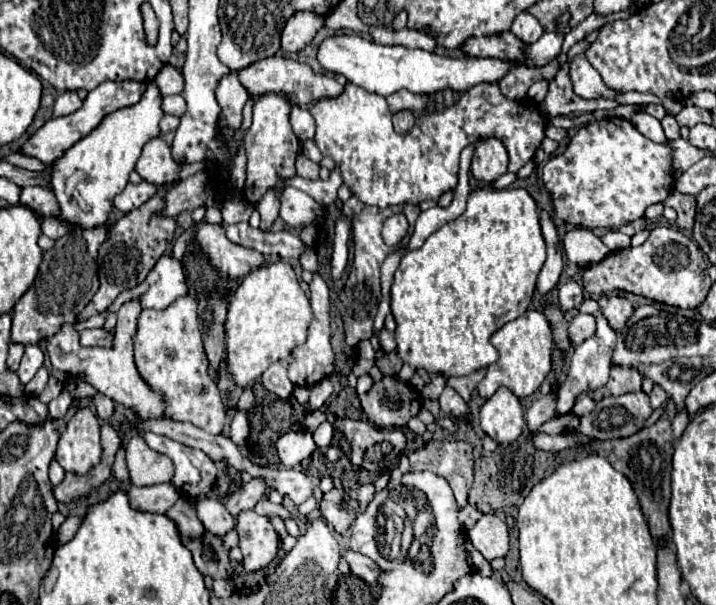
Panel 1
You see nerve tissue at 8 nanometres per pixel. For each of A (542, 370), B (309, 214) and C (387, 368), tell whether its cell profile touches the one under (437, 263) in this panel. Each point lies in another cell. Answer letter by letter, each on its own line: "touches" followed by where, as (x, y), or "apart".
A: touches (497, 330)
B: apart
C: touches (399, 356)

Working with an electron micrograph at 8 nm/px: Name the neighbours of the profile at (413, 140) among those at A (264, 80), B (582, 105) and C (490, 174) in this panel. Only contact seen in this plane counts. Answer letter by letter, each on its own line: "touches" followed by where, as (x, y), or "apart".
A: touches (327, 97)
B: touches (543, 112)
C: touches (502, 144)

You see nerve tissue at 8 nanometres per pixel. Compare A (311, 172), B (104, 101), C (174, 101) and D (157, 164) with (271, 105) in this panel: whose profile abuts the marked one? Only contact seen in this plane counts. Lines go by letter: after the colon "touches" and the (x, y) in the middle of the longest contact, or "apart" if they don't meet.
A: touches (294, 162)
B: apart
C: apart
D: apart

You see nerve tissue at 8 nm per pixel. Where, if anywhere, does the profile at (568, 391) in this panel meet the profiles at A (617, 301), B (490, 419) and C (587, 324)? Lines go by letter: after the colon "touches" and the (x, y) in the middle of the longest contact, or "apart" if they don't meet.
A: touches (607, 321)
B: apart
C: touches (592, 334)

